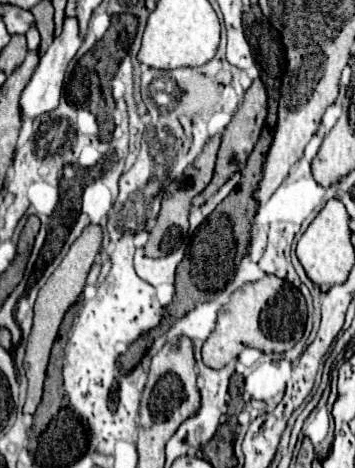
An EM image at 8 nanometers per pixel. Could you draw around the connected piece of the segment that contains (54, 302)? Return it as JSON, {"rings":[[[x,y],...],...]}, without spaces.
{"rings":[[[88,224],[82,230],[82,234],[76,238],[76,242],[70,246],[70,250],[64,256],[64,260],[60,262],[60,266],[48,278],[46,286],[38,292],[38,300],[36,300],[36,306],[34,306],[34,326],[32,326],[32,334],[28,338],[28,348],[26,348],[26,356],[24,356],[26,378],[28,378],[28,396],[26,396],[26,404],[24,404],[26,414],[34,414],[34,410],[40,404],[42,386],[44,386],[44,380],[46,380],[48,356],[50,356],[52,344],[56,340],[60,322],[62,322],[66,310],[78,300],[80,292],[84,290],[88,272],[94,266],[94,260],[96,260],[96,256],[100,252],[100,244],[102,244],[102,228],[98,224]]]}

